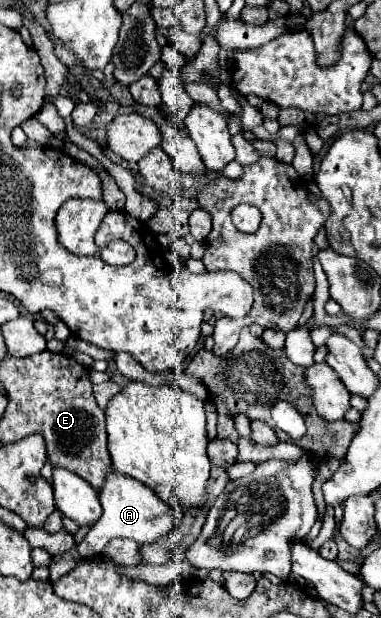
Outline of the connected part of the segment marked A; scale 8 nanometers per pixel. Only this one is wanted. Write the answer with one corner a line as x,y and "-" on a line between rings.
111,473
107,477
107,483
99,493
99,499
105,515
91,527
91,531
79,543
79,553
85,559
97,557
103,551
103,547
115,537
127,537
137,541
139,545
153,545
161,537
167,537
173,531
175,523
183,519
177,507
173,507
169,501
159,499
155,491
149,491
143,483
135,483
135,479
121,473

